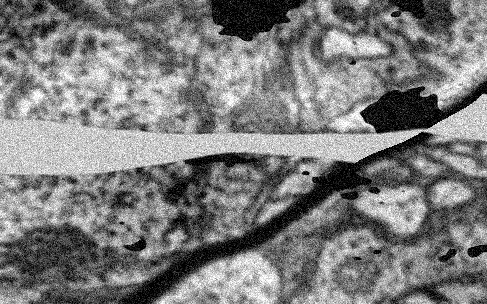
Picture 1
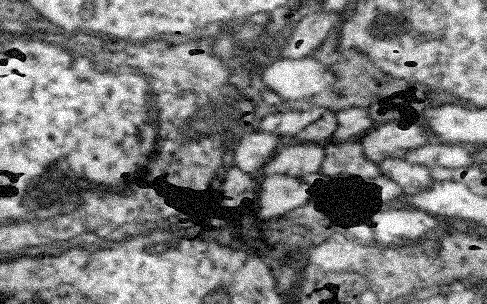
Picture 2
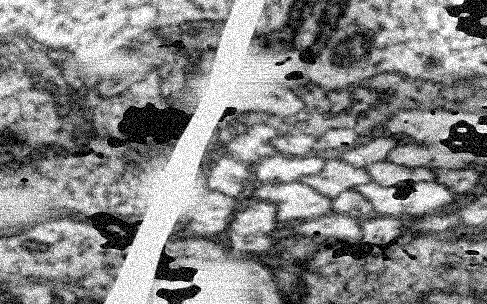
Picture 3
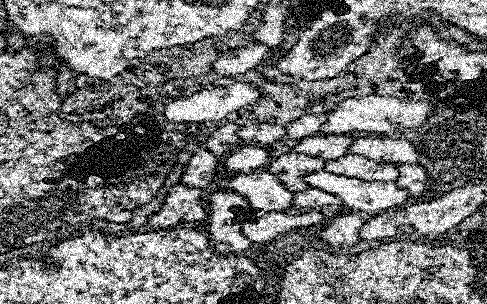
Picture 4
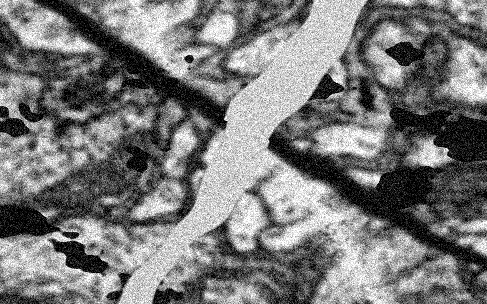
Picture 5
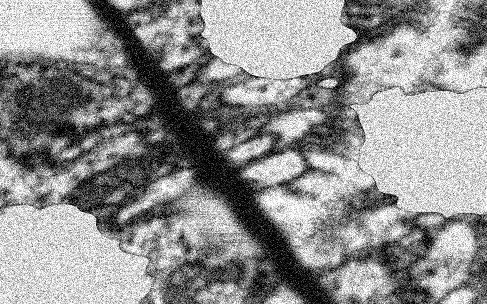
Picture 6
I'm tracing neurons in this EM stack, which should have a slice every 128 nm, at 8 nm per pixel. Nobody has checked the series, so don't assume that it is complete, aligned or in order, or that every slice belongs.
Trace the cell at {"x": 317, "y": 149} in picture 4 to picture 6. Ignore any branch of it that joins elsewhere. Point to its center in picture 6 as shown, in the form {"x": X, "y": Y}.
{"x": 283, "y": 166}

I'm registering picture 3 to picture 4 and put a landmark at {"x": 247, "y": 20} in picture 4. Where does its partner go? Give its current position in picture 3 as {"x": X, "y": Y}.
{"x": 267, "y": 27}

